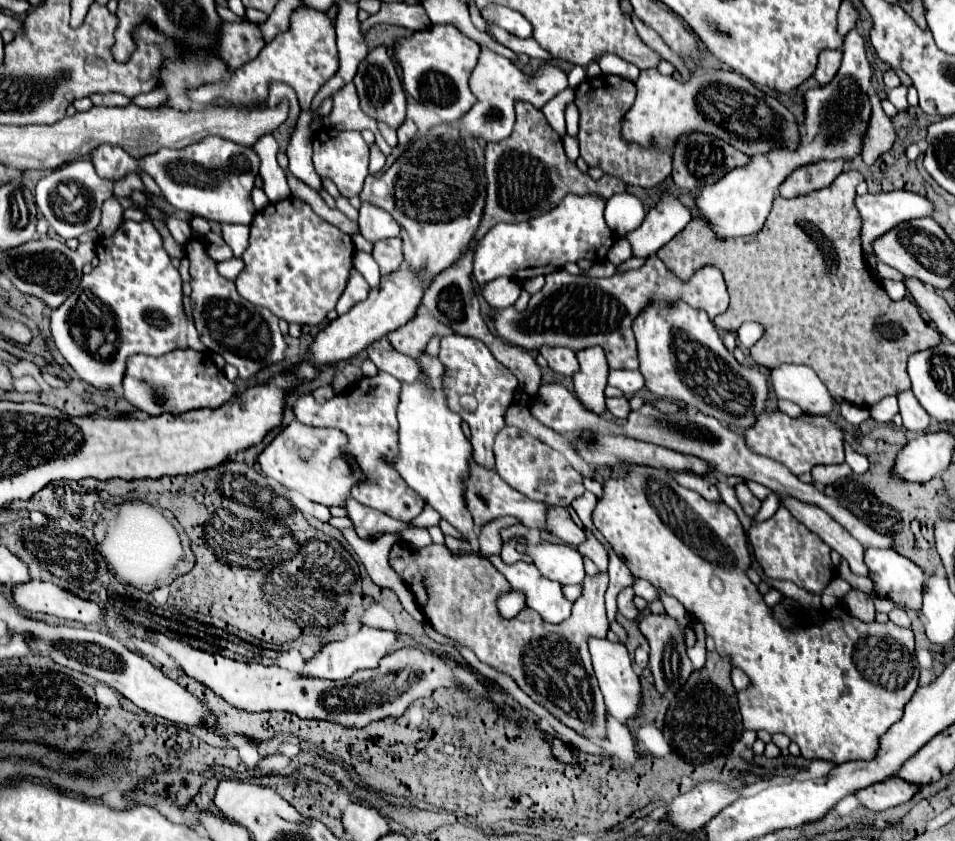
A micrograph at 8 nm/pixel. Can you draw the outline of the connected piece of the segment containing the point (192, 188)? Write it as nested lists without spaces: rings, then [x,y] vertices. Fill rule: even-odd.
[[[220,136],[202,138],[198,144],[190,144],[182,150],[158,150],[154,154],[132,158],[126,150],[112,144],[102,144],[90,154],[90,162],[100,178],[112,182],[128,174],[148,174],[160,186],[164,198],[178,210],[192,216],[202,216],[214,222],[228,224],[250,224],[256,210],[250,200],[250,190],[254,188],[254,178],[260,168],[260,158],[252,148],[240,146],[232,140]]]

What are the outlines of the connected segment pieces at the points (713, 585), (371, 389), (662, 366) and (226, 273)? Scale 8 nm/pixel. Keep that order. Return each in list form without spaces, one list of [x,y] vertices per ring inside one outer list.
[[[628,464],[626,478],[604,478],[602,490],[592,512],[596,530],[634,576],[678,598],[694,618],[700,618],[706,634],[716,642],[716,650],[730,656],[732,664],[750,676],[752,684],[744,692],[738,692],[746,730],[782,732],[800,746],[802,756],[808,760],[820,758],[836,765],[876,756],[878,740],[902,718],[904,706],[918,688],[920,672],[916,660],[912,660],[914,634],[910,628],[900,628],[892,622],[864,624],[852,618],[842,606],[836,606],[828,610],[828,620],[820,626],[800,622],[794,630],[786,630],[772,618],[772,610],[746,576],[750,556],[744,530],[732,508],[724,502],[708,502],[700,494],[678,486],[668,472],[636,464]]]
[[[380,372],[374,378],[362,378],[343,394],[337,394],[327,403],[320,405],[314,402],[310,392],[302,392],[294,400],[294,416],[298,422],[306,426],[330,426],[330,428],[340,428],[348,436],[348,444],[342,448],[344,456],[350,456],[356,460],[360,472],[364,478],[352,486],[350,496],[378,512],[388,514],[394,520],[400,522],[410,522],[414,520],[422,508],[424,500],[392,470],[392,466],[384,466],[382,456],[384,454],[396,454],[398,446],[398,422],[396,422],[396,394],[400,392],[400,382],[392,378],[390,374]]]
[[[652,302],[632,324],[634,336],[638,342],[638,358],[640,358],[640,372],[646,378],[646,388],[656,394],[658,398],[674,400],[684,406],[692,406],[698,412],[712,416],[730,428],[746,430],[754,426],[756,418],[766,410],[768,402],[768,378],[758,366],[740,364],[732,352],[724,346],[722,338],[718,336],[714,324],[710,322],[704,310],[690,308],[684,302],[666,304],[666,302]]]
[[[230,258],[230,260],[226,260],[226,262],[216,264],[216,268],[218,268],[218,274],[220,274],[220,276],[224,276],[224,278],[228,278],[228,280],[234,280],[236,274],[240,272],[240,268],[242,268],[242,260]]]

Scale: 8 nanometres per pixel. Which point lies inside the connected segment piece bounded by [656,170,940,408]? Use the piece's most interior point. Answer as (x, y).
(822, 308)

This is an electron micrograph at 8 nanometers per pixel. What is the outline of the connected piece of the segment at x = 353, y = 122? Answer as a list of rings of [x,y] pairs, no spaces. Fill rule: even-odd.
[[[352,82],[344,84],[338,92],[334,92],[330,100],[332,100],[332,112],[324,118],[326,126],[336,128],[336,130],[358,130],[358,132],[371,130],[383,154],[388,156],[392,152],[392,148],[382,138],[377,122],[360,110],[360,100]]]

